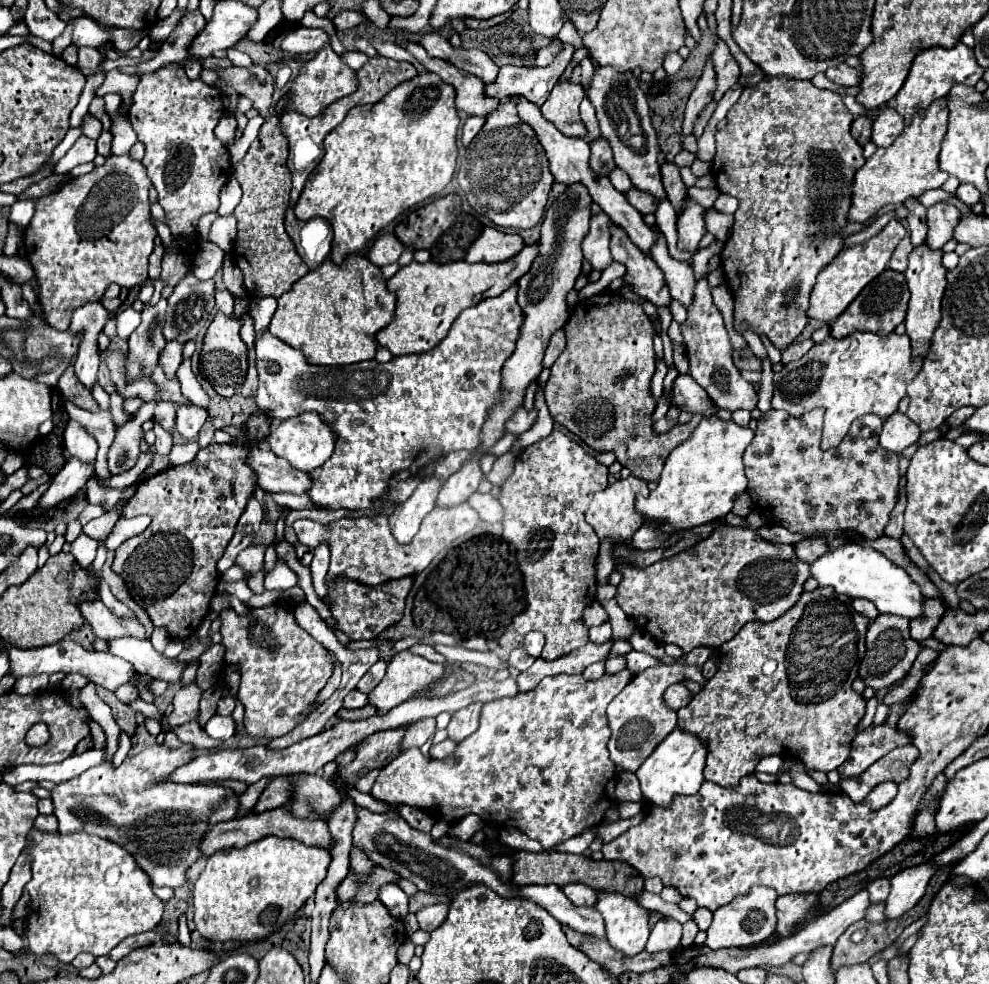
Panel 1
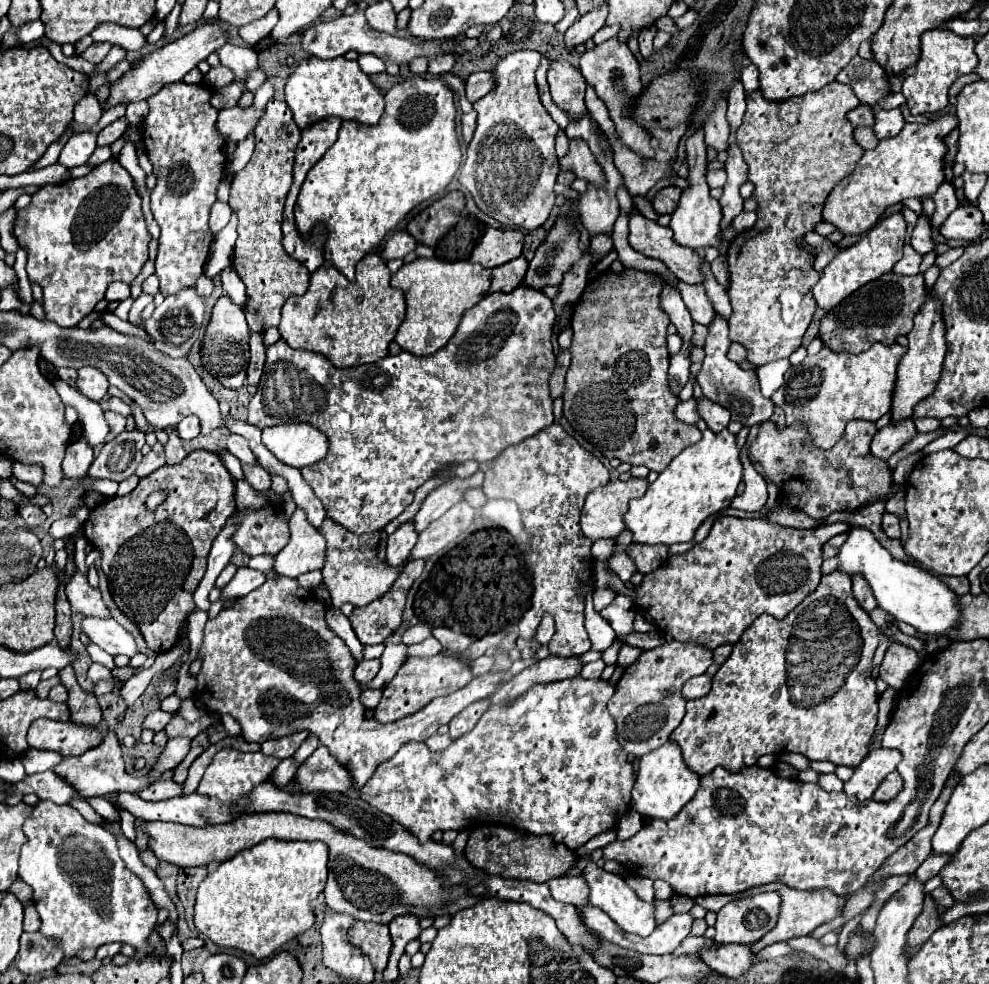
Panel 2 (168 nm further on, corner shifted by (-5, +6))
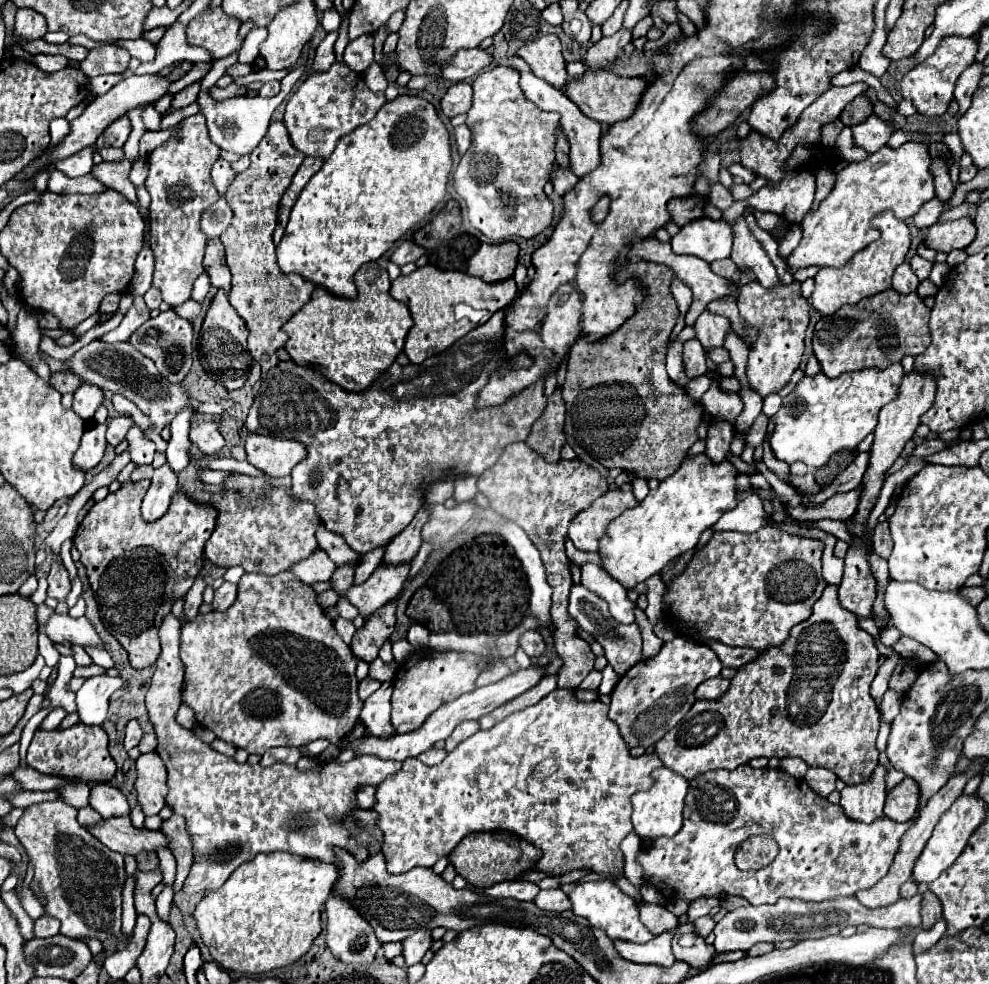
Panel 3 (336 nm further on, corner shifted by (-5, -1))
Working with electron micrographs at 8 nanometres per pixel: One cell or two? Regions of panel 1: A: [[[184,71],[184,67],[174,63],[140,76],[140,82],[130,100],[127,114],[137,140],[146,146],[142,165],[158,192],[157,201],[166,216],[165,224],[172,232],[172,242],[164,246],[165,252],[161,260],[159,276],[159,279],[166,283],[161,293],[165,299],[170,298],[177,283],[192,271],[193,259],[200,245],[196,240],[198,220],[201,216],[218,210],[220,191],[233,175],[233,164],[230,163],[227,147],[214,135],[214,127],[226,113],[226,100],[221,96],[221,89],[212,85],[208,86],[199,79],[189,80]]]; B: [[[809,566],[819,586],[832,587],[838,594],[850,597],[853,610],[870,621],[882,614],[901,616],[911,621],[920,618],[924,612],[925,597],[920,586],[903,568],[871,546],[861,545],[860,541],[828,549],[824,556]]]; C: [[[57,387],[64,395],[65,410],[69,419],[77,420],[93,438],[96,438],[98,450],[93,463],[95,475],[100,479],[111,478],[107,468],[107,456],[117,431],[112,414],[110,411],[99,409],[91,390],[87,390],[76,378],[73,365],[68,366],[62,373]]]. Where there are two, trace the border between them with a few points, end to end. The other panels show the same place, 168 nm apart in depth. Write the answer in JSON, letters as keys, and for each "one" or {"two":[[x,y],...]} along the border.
{"A":"one","B":{"two":[[852,599],[854,597],[868,599],[873,603],[879,614]]},"C":{"two":[[65,401],[72,401],[89,411],[98,410]]}}

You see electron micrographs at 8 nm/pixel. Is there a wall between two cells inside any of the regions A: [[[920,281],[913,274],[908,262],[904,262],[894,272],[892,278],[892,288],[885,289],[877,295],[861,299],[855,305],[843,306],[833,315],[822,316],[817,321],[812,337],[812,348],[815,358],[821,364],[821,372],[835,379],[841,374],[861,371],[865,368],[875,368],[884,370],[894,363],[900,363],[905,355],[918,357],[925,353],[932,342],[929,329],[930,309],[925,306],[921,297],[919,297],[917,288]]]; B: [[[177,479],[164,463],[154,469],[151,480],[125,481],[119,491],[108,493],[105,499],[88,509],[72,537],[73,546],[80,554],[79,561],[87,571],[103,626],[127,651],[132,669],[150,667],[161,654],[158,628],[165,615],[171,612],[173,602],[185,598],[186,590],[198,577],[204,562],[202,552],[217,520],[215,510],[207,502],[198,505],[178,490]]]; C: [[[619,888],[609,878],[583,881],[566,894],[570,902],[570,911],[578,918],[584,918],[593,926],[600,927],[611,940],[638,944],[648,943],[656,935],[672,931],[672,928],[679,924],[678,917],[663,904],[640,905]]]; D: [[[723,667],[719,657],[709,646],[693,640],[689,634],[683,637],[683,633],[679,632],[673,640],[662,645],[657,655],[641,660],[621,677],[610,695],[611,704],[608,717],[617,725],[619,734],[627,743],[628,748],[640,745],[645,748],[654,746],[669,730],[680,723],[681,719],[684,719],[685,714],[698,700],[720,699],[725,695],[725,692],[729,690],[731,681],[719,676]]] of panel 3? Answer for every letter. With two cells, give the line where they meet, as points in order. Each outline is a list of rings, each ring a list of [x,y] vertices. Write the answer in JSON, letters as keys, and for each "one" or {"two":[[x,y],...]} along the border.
{"A":{"two":[[892,288],[902,293],[916,292]]},"B":{"two":[[150,480],[139,508],[140,514],[148,521],[159,518],[166,511],[177,489]]},"C":{"two":[[639,904],[637,906],[638,919],[655,935]]},"D":{"two":[[718,676],[712,676],[696,687],[694,694],[697,700]]}}

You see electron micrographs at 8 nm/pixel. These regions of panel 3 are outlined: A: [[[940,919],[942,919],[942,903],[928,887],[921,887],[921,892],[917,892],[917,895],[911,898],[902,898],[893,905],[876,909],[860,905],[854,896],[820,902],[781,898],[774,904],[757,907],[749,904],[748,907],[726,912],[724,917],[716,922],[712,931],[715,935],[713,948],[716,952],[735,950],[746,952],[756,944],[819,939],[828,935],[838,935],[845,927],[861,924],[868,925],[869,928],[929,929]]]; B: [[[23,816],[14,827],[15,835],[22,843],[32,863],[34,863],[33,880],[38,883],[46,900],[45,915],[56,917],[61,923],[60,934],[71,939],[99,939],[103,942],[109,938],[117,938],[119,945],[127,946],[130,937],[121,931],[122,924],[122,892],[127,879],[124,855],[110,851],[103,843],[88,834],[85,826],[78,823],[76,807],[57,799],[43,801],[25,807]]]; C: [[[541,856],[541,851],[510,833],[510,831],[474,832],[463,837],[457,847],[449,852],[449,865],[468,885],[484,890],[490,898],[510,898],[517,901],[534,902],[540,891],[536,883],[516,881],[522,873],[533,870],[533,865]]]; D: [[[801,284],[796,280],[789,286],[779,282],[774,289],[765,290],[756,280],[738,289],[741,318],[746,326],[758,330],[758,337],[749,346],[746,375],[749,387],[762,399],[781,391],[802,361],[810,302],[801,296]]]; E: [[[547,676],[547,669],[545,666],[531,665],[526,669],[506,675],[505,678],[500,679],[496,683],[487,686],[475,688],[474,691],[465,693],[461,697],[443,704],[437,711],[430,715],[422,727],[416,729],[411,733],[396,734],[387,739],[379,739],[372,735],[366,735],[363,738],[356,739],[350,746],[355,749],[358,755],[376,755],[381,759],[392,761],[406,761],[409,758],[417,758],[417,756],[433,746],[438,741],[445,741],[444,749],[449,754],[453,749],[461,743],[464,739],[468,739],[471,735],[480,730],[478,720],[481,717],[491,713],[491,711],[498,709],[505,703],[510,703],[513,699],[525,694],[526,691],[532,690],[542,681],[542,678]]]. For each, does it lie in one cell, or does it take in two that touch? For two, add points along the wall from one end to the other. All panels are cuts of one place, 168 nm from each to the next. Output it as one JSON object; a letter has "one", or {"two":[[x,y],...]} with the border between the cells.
{"A":{"two":[[921,892],[921,907],[919,910],[921,927]]},"B":"one","C":{"two":[[515,880],[500,880],[491,886],[487,886],[484,890]]},"D":"one","E":{"two":[[477,721],[464,720],[450,733],[446,740]]}}

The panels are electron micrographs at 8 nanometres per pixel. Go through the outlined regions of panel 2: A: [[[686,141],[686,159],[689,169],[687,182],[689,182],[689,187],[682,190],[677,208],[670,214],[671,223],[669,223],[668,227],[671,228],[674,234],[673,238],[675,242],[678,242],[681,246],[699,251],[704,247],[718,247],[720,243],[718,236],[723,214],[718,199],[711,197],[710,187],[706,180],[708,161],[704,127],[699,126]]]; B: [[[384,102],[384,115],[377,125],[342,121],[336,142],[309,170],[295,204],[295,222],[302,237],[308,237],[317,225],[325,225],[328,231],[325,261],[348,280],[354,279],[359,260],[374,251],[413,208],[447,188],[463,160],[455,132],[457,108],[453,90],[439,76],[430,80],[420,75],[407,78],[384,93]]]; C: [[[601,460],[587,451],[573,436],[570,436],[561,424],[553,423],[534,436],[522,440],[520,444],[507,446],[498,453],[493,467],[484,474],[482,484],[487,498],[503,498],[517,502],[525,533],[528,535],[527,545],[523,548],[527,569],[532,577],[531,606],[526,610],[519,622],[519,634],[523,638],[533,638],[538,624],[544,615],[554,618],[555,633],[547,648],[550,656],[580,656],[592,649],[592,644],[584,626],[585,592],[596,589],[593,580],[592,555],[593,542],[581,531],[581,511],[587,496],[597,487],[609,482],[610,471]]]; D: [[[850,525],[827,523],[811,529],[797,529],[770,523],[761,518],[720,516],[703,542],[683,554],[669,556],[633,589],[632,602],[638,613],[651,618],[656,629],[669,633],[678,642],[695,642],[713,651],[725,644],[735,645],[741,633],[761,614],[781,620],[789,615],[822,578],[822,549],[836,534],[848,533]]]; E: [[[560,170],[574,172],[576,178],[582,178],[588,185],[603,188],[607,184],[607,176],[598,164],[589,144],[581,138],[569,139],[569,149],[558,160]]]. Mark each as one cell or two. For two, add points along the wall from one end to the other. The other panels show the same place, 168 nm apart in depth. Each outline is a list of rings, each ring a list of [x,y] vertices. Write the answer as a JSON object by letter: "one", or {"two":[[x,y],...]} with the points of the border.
{"A":"one","B":"one","C":"one","D":"one","E":"one"}

